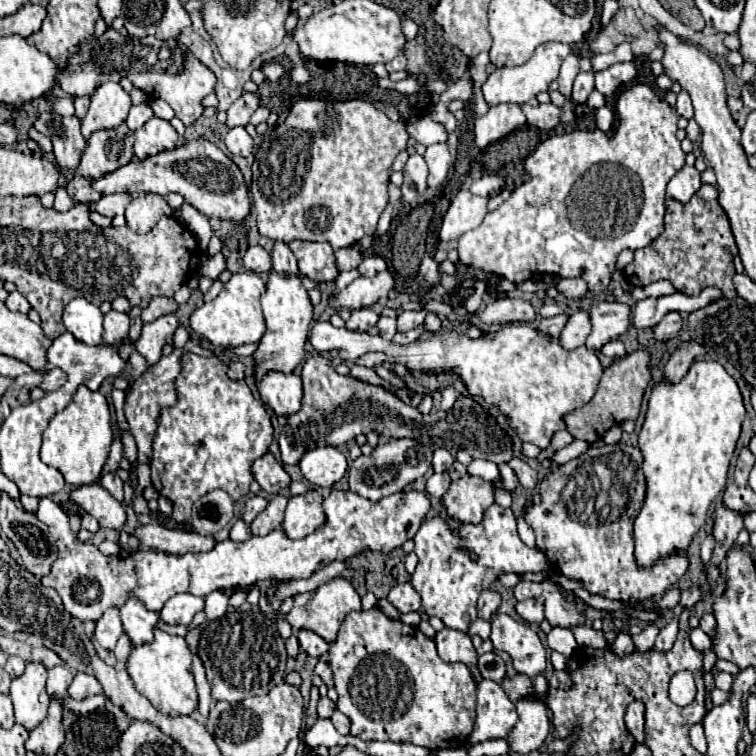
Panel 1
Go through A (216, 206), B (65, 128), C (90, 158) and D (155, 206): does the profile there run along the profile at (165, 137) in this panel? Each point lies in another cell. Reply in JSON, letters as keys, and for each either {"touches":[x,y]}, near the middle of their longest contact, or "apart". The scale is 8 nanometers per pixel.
{"A":{"touches":[160,152]},"B":"apart","C":{"touches":[133,144]},"D":"apart"}

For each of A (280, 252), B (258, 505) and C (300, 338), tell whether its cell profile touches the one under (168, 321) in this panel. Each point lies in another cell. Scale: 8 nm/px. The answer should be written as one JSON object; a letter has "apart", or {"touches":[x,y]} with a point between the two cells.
{"A":"apart","B":"apart","C":"apart"}

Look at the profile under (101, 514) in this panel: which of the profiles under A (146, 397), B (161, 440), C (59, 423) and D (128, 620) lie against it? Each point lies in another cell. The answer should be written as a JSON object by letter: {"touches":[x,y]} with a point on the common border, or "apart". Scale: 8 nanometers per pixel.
{"A":"apart","B":"apart","C":{"touches":[87,484]},"D":"apart"}

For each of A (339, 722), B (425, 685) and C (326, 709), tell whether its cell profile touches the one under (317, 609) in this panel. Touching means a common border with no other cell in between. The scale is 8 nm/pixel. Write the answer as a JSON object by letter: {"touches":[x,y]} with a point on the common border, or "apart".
{"A":"apart","B":{"touches":[342,624]},"C":"apart"}

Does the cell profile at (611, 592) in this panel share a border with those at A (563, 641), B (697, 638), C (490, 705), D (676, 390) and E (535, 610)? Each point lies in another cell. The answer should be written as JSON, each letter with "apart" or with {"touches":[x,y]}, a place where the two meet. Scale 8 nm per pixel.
{"A":"apart","B":"apart","C":"apart","D":{"touches":[636,516]},"E":"apart"}

